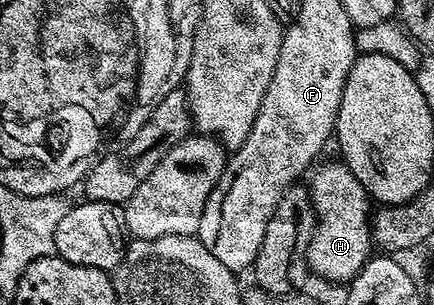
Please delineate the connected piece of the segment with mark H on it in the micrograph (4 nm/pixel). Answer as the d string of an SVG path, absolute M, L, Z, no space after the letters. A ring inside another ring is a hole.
M342 161L317 162L307 179L312 211L316 214L316 232L308 243L308 267L332 283L347 284L374 255L370 207L368 211L370 196Z

